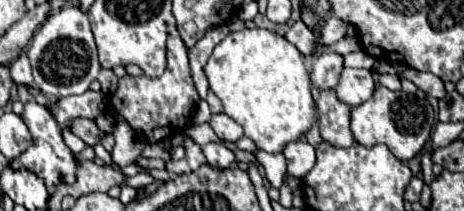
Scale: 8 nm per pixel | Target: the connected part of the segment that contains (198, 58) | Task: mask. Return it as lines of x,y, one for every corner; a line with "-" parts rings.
214,26
212,30
208,30
208,34
204,34
204,38
200,38
196,42
196,46
192,46
188,50
188,58
190,58
190,72
192,72
192,80
198,88
198,94
200,98
204,100
206,98
206,92
208,92
208,80
206,80
206,74
204,74
204,64
208,62
212,50
216,44
222,42
222,38
228,34
228,26

